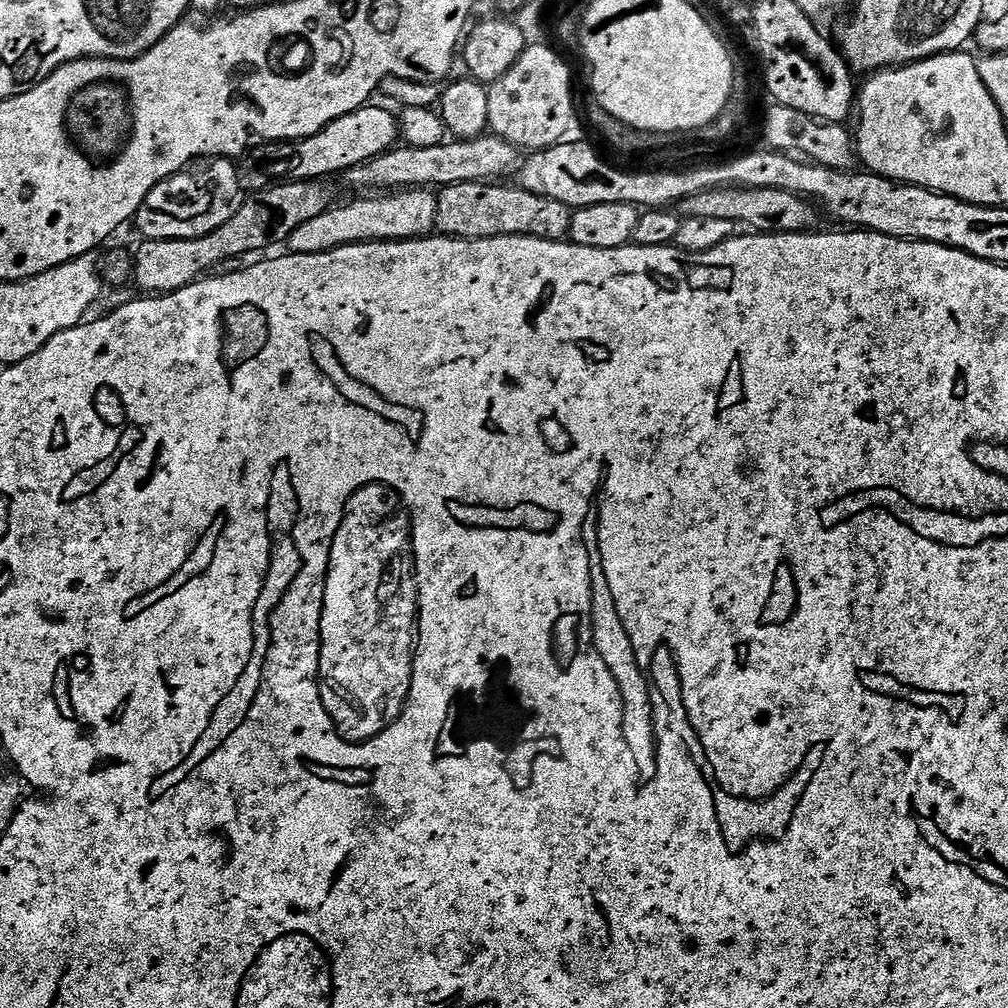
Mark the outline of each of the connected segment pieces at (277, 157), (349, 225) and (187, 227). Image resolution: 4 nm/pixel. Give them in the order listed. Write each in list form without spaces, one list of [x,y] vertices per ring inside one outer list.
[[[365,106],[346,114],[342,118],[334,118],[318,134],[307,136],[301,140],[277,140],[259,145],[261,160],[272,164],[272,180],[288,182],[293,180],[324,180],[335,174],[342,174],[350,166],[358,166],[358,162],[366,162],[366,158],[374,158],[378,154],[388,152],[397,147],[400,135],[400,121],[397,113],[387,112],[384,108]]]
[[[409,188],[365,196],[368,196],[365,200],[352,200],[349,204],[337,203],[316,218],[310,218],[310,222],[298,226],[287,238],[287,251],[318,254],[347,244],[365,244],[375,240],[422,240],[436,232],[438,202],[435,191]]]
[[[208,158],[158,182],[158,186],[146,194],[134,217],[134,225],[141,232],[141,237],[144,240],[193,240],[218,230],[218,226],[226,226],[226,222],[238,214],[246,195],[244,184],[240,181],[240,172],[232,164],[235,163],[228,158]]]

